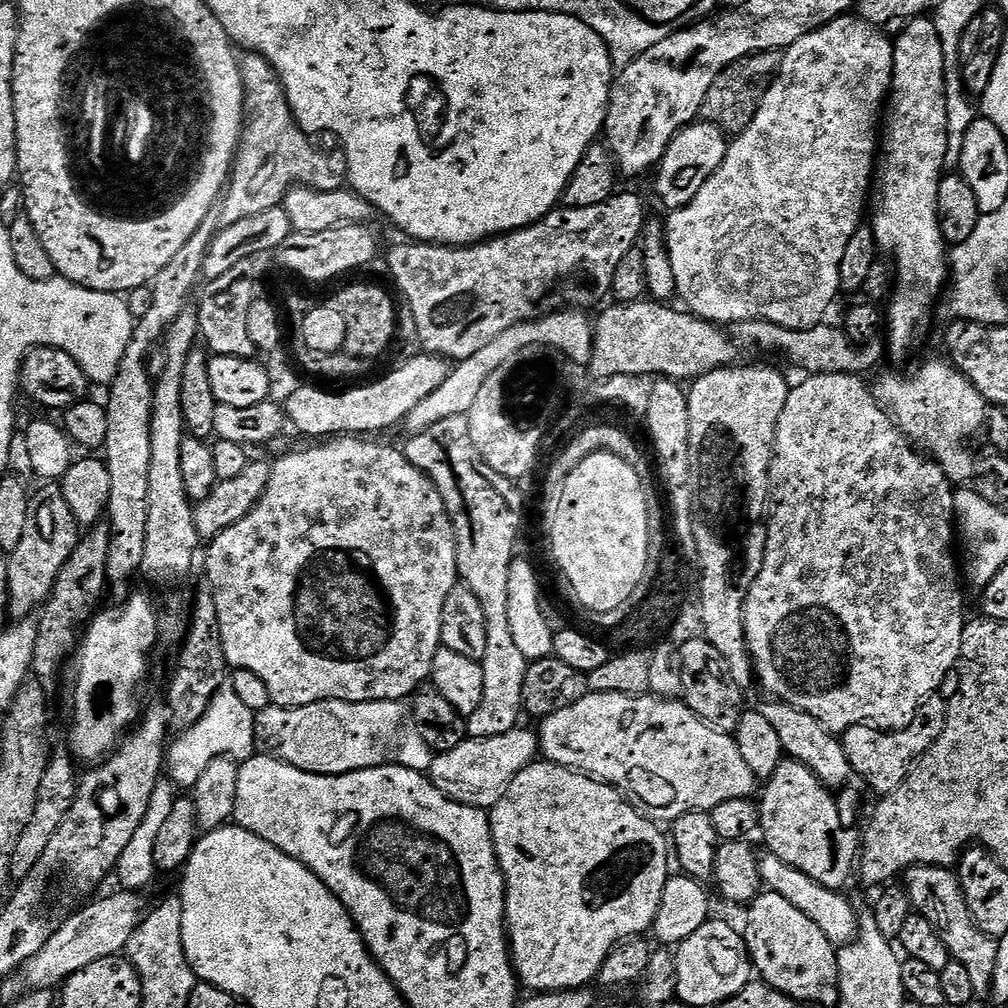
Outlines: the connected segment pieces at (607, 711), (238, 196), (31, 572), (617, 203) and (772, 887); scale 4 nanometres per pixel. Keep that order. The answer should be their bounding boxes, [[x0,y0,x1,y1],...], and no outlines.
[[538,691,758,822],[218,52,342,226],[7,494,82,621],[388,191,646,362],[760,854,858,946]]

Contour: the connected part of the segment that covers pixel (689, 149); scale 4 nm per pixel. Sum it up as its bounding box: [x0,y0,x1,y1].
[654,122,728,210]

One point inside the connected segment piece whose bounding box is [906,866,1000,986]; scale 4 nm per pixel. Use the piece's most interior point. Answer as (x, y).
(937, 888)

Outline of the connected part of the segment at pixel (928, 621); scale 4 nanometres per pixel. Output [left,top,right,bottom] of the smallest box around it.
[744,372,966,734]

